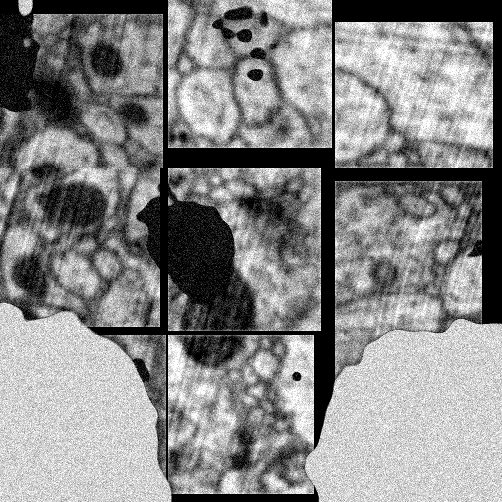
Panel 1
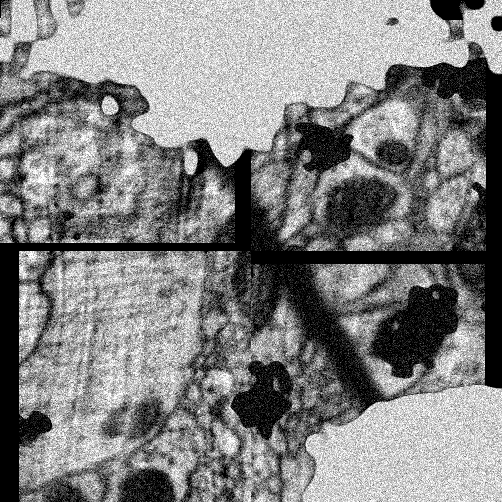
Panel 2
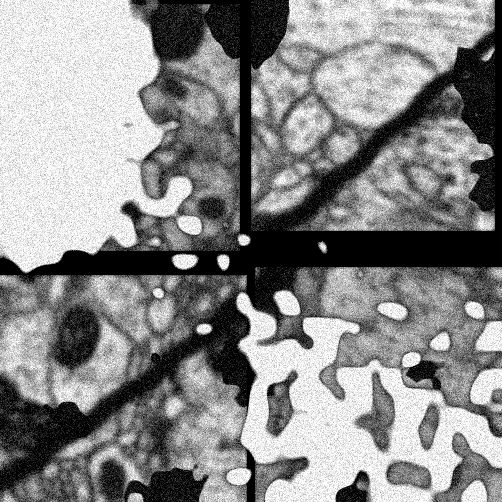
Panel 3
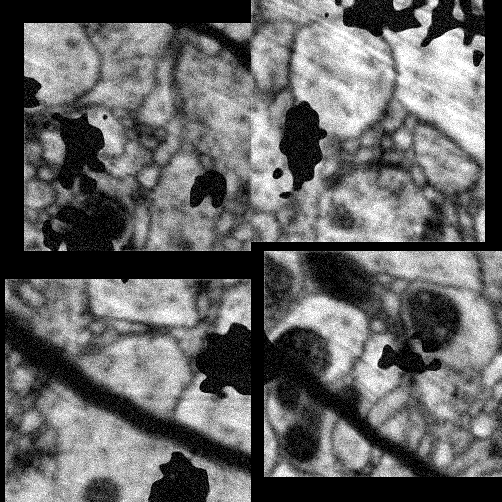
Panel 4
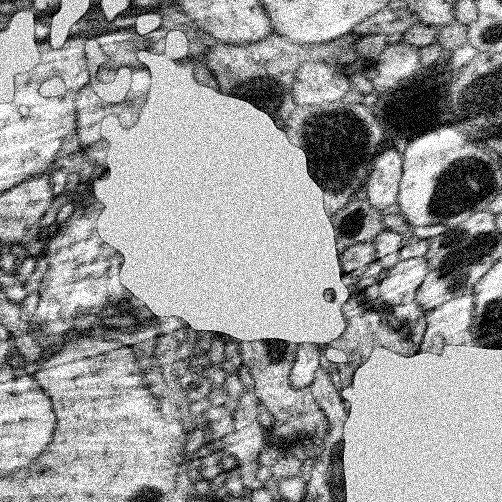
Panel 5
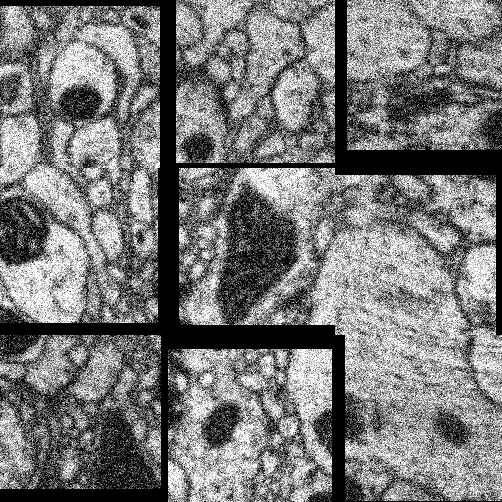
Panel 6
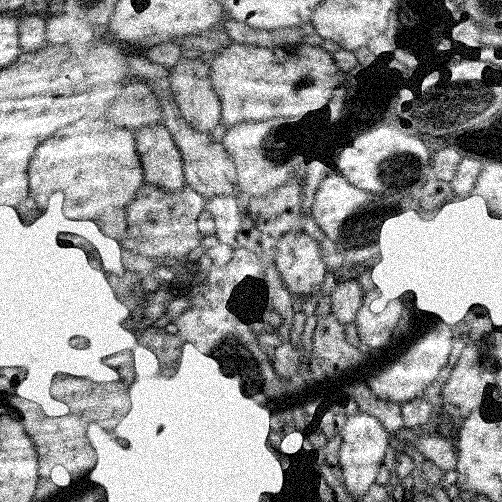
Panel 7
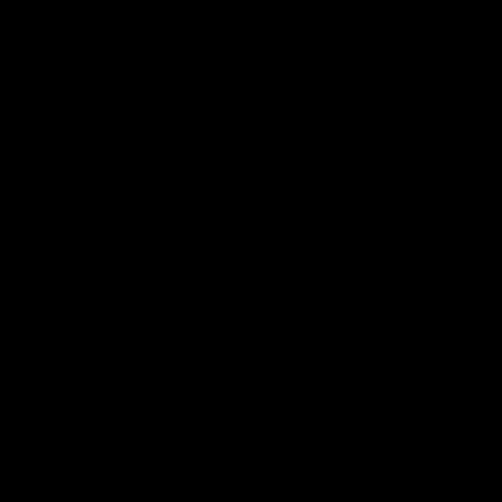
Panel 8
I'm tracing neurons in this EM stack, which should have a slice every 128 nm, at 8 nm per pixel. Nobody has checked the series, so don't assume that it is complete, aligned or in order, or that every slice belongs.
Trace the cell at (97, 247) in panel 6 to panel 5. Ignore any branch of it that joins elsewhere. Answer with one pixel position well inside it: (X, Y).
(401, 282)

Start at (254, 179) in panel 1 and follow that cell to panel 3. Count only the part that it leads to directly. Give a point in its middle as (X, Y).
(342, 149)

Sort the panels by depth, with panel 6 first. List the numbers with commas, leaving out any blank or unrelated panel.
6, 3, 2, 1, 7, 4, 5

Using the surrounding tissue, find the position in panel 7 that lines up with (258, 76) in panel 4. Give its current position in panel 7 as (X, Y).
(172, 166)

